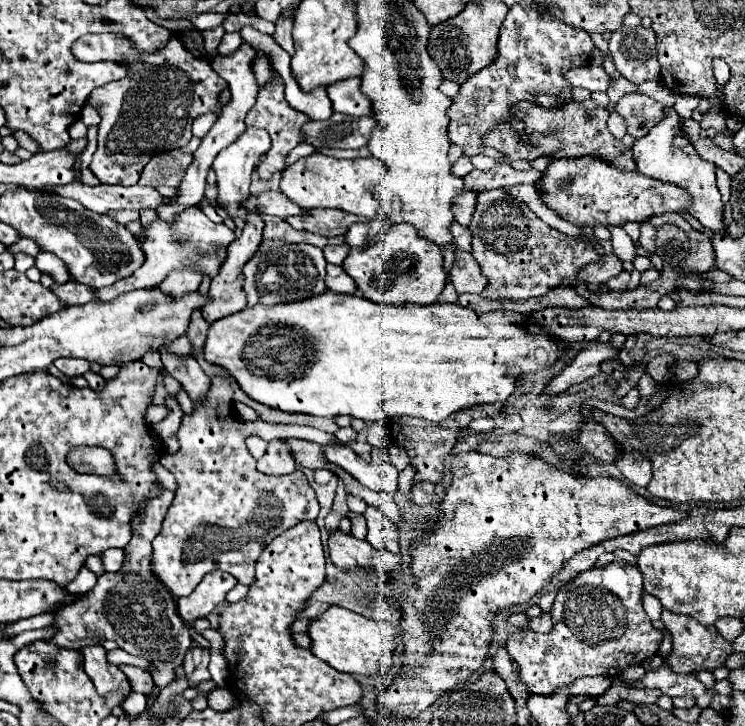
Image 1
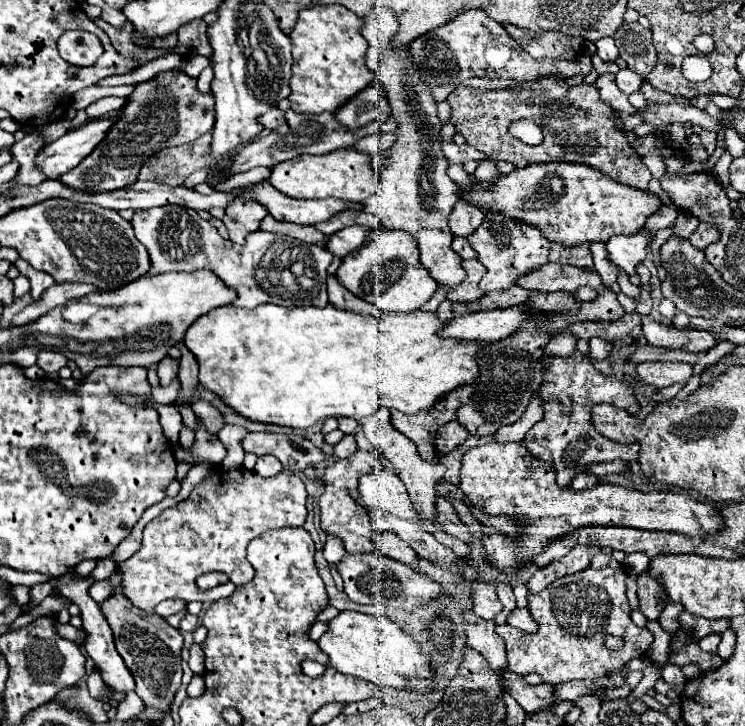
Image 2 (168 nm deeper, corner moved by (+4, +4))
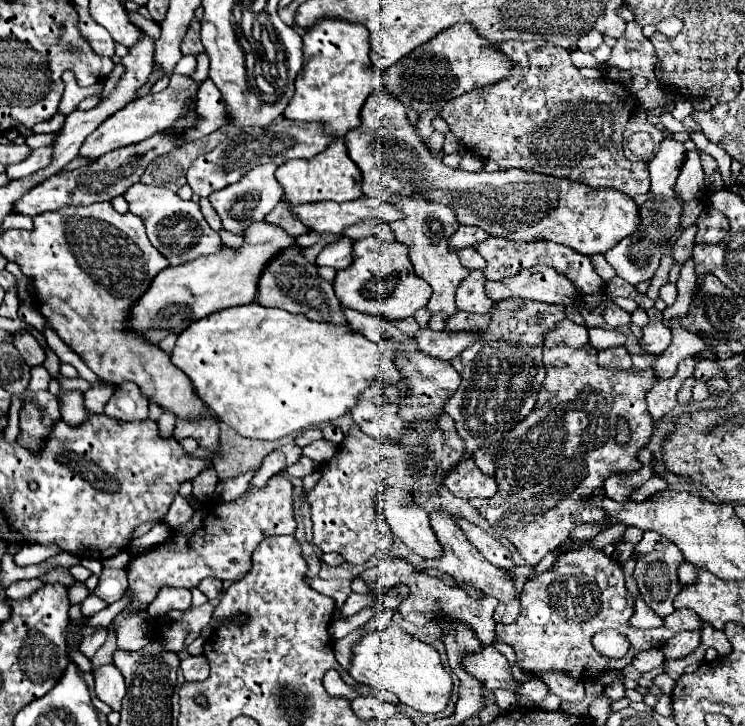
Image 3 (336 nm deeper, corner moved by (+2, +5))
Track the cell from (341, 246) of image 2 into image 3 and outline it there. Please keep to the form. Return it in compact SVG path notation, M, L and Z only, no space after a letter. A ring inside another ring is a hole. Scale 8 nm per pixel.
M341 236L337 242L327 244L317 256L317 266L329 266L335 270L343 270L353 260L353 240Z

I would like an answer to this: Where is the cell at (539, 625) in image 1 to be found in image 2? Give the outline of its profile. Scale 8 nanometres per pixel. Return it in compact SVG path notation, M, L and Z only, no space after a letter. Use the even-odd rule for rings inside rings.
M515 609L509 617L507 617L507 623L525 631L525 633L533 633L537 629L535 625L535 619L531 617L531 613L527 609Z

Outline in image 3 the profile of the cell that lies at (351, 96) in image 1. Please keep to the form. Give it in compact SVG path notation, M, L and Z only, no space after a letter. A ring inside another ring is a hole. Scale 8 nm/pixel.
M375 92L361 110L361 126L345 136L349 156L361 170L367 196L393 204L395 196L419 194L429 202L447 204L455 210L459 224L479 226L487 236L513 242L549 240L585 256L605 254L617 240L637 230L637 204L613 188L589 188L581 182L521 170L465 172L445 166L431 154L407 120L405 110L389 92Z

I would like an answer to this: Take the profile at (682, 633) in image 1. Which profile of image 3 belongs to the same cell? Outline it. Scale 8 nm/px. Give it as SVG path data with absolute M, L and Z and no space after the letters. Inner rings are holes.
M661 540L651 552L637 556L635 566L635 580L639 586L641 596L647 596L649 586L677 586L677 566L679 560L683 560L681 552L669 542Z

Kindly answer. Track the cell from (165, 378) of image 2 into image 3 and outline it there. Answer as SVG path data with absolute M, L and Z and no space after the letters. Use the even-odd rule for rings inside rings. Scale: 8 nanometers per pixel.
M163 412L161 414L161 420L159 420L159 436L161 438L173 438L173 430L175 430L175 424L177 420L173 420L175 416L169 414L169 412Z

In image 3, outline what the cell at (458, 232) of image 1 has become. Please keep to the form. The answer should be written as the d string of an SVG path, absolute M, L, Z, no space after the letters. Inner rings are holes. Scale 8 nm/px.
M463 248L459 252L459 258L461 258L461 264L465 264L465 268L469 268L469 270L483 270L485 268L485 260L475 248Z

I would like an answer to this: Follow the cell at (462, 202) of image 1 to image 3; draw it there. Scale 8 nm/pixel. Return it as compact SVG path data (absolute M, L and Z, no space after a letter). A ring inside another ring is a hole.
M459 226L455 230L455 234L449 238L449 248L459 252L461 248L473 248L473 246L477 246L479 242L483 242L487 238L489 236L477 226Z

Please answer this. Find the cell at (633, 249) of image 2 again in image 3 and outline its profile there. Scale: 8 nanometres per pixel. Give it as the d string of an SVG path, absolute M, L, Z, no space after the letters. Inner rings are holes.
M665 138L661 142L659 152L649 162L649 176L651 176L651 190L653 196L645 204L639 206L639 226L633 234L623 238L615 248L605 254L609 266L617 272L619 278L637 286L643 280L651 280L659 268L659 260L667 248L667 242L673 238L675 232L681 230L681 216L683 216L683 200L675 194L675 182L685 162L685 146L683 142L675 142L673 138Z

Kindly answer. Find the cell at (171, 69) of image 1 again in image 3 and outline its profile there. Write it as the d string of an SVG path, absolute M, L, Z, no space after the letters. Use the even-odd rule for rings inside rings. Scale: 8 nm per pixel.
M187 112L167 132L159 132L159 134L153 134L151 138L147 138L139 144L131 144L131 146L107 152L105 156L95 160L89 168L85 166L81 170L65 172L65 174L59 174L59 176L49 176L45 182L37 184L37 188L31 188L29 192L25 192L25 196L21 196L17 200L17 204L13 206L13 212L33 218L33 216L39 216L43 212L55 212L63 206L89 206L89 204L95 204L95 202L113 200L115 196L123 194L129 186L139 182L141 174L145 172L145 168L151 160L155 160L161 154L167 154L167 152L175 150L177 148L177 138L173 138L173 136L177 136L177 128L179 130L187 128L189 124L193 124L193 120L195 120L195 112Z

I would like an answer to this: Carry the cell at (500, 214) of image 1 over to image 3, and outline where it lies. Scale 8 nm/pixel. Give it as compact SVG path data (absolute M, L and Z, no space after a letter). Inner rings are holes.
M487 238L485 242L477 244L475 250L487 260L487 268L483 270L487 280L503 280L507 276L513 276L525 268L539 264L539 266L551 266L559 274L567 276L571 280L571 284L577 288L577 292L581 292L581 294L599 294L605 288L605 282L593 270L591 258L575 252L569 246L561 246L561 244L547 242L547 240L537 240L535 244L531 244L531 242L511 242L505 238Z

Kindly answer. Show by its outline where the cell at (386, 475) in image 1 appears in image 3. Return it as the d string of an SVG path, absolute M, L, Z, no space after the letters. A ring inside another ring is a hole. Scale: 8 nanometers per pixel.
M385 490L379 506L387 516L391 532L403 544L407 544L421 558L439 560L443 556L443 548L437 542L429 518L421 506L409 504L409 498L411 496L403 490Z

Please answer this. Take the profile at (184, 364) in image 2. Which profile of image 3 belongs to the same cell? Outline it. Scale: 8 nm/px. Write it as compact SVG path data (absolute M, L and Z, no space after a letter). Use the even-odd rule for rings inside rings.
M177 420L175 440L187 438L187 436L195 438L201 448L207 448L213 454L219 452L219 426L217 426L217 422L213 422L213 420L203 420L203 422Z

